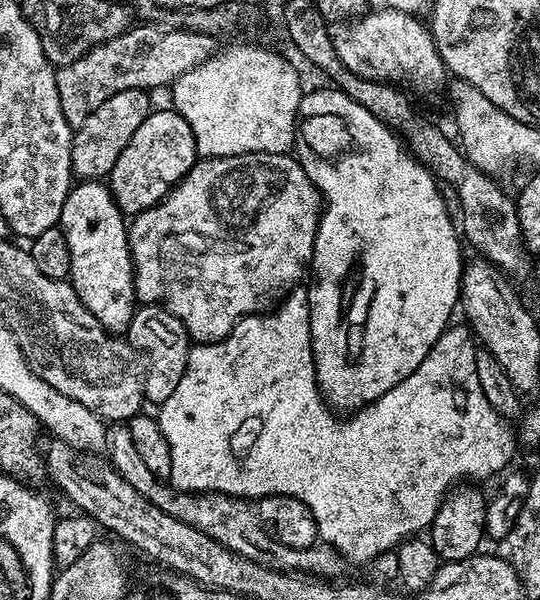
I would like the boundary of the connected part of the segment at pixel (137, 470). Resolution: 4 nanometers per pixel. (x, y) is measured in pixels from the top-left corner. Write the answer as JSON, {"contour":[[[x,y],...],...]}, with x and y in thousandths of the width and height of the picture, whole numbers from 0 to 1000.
{"contour":[[[211,705],[196,718],[194,760],[211,782],[267,832],[274,832],[296,852],[311,852],[319,865],[333,865],[400,898],[431,922],[467,932],[483,942],[496,942],[502,948],[528,948],[554,955],[572,955],[598,965],[626,965],[633,955],[637,932],[620,915],[602,905],[585,903],[585,877],[574,850],[544,828],[476,830],[469,838],[446,828],[428,828],[404,818],[391,822],[339,822],[324,815],[306,800],[280,792],[267,765],[259,765],[259,752],[244,738],[241,710],[233,705]]]}

